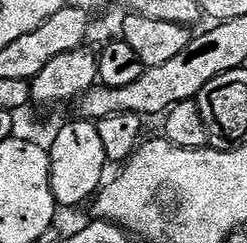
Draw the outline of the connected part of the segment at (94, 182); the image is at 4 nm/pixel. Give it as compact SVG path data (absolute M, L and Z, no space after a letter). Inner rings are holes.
M80 117L74 123L65 123L57 131L53 144L48 144L49 184L58 208L88 204L106 182L105 167L109 163L103 141L99 138L96 122Z

